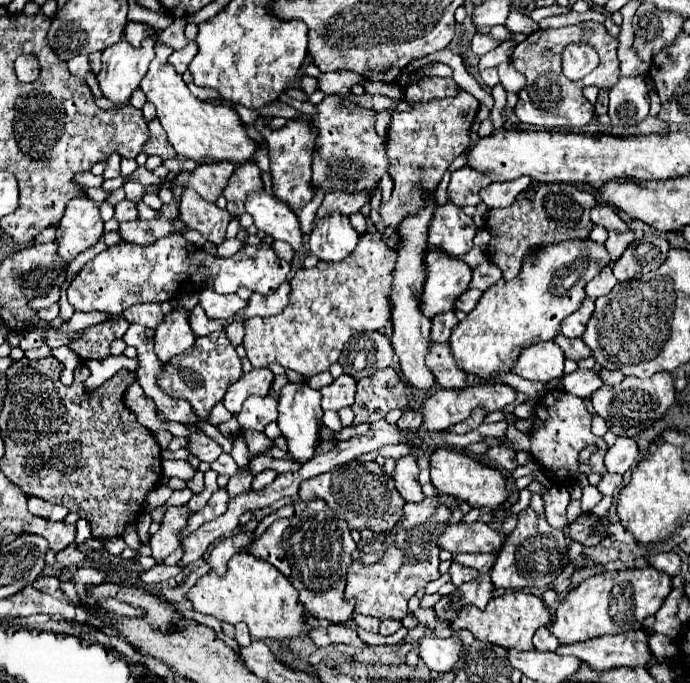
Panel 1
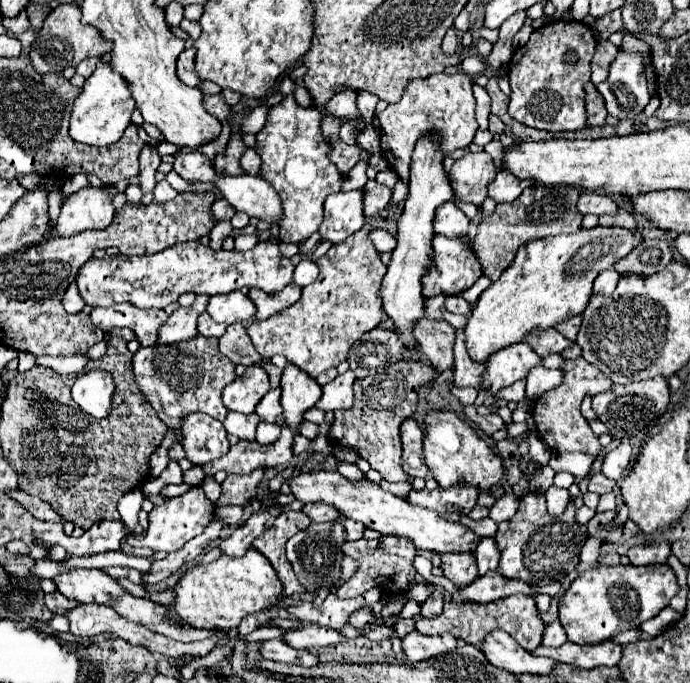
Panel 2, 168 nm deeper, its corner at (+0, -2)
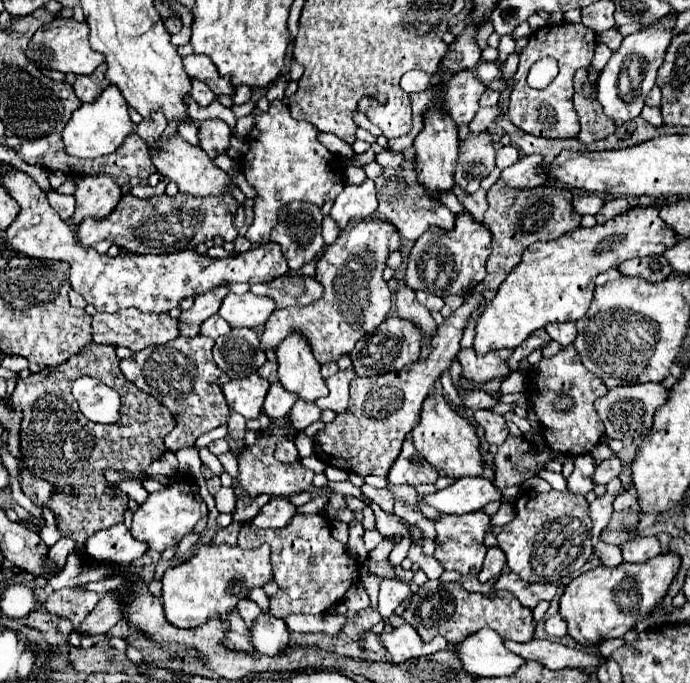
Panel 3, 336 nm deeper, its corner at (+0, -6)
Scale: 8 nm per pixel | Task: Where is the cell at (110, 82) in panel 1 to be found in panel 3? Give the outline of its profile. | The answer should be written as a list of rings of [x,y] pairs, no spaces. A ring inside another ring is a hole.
[[[111,85],[107,87],[107,91],[101,93],[101,97],[95,103],[89,103],[89,105],[85,103],[81,105],[81,109],[77,109],[67,121],[61,135],[63,135],[67,155],[81,157],[81,159],[95,159],[95,157],[113,153],[123,143],[123,139],[129,133],[133,133],[133,129],[135,129],[135,123],[129,119],[127,101],[119,93],[119,89]]]

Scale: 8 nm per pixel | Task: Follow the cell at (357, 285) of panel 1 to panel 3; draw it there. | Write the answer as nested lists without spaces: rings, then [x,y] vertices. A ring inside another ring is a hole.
[[[377,217],[351,219],[337,241],[329,245],[323,257],[317,261],[315,279],[325,287],[323,297],[307,307],[277,309],[265,325],[261,347],[279,347],[289,333],[301,331],[313,347],[319,363],[337,361],[343,353],[353,351],[355,343],[379,327],[391,309],[391,291],[383,279],[383,269],[389,253],[397,251],[399,247],[399,231],[389,221],[381,221]]]

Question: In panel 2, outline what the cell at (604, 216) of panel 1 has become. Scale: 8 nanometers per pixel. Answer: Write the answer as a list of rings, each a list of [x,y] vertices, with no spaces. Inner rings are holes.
[[[583,193],[577,201],[577,209],[583,213],[583,215],[611,215],[615,217],[615,211],[619,209],[617,203],[607,197],[607,195],[601,195],[601,193]]]

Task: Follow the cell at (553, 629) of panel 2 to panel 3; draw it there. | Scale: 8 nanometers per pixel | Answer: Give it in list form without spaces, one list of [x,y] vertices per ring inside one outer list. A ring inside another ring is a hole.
[[[555,613],[555,615],[547,617],[547,621],[545,621],[545,631],[547,631],[549,635],[553,635],[553,637],[563,637],[563,635],[567,635],[567,623],[563,621],[563,617],[561,617],[559,613]]]

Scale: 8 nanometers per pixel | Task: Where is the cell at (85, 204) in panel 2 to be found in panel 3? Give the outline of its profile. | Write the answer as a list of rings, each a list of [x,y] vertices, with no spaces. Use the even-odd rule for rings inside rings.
[[[109,175],[73,177],[75,183],[75,215],[73,223],[79,225],[85,217],[107,217],[121,199],[121,187]]]

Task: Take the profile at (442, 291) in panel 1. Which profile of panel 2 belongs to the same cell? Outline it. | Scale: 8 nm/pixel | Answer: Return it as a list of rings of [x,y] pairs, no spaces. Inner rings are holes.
[[[435,235],[433,251],[433,265],[423,277],[423,297],[463,293],[483,275],[467,239]]]

